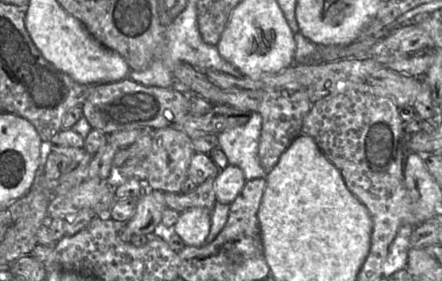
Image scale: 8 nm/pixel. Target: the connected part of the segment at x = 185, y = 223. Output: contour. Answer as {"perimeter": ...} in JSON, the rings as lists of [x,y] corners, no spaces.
{"perimeter":[[[194,207],[181,212],[172,229],[185,245],[200,247],[206,243],[210,223],[211,211]]]}

